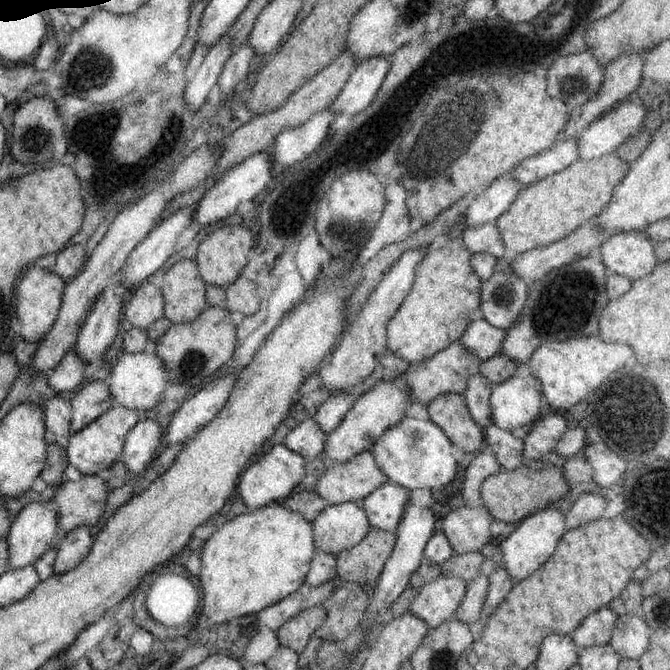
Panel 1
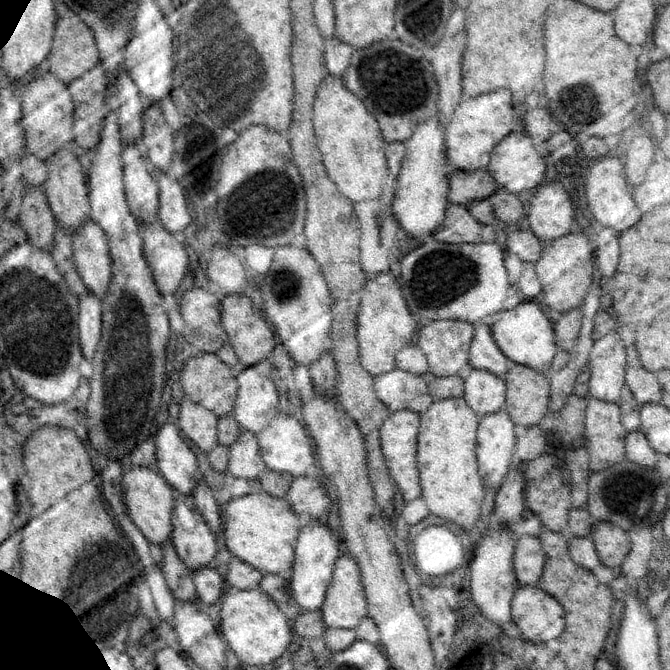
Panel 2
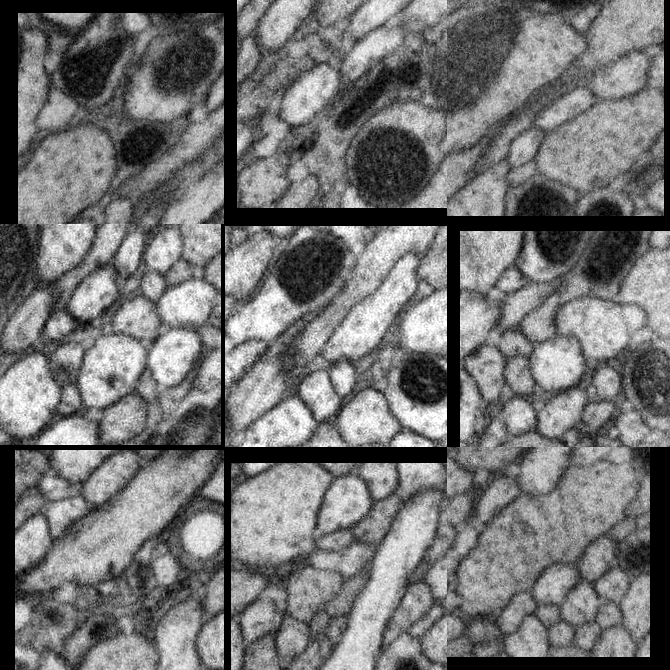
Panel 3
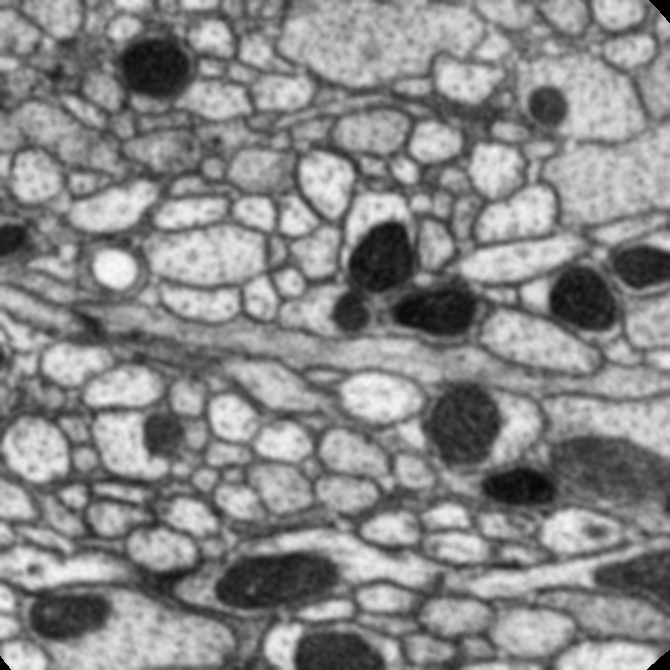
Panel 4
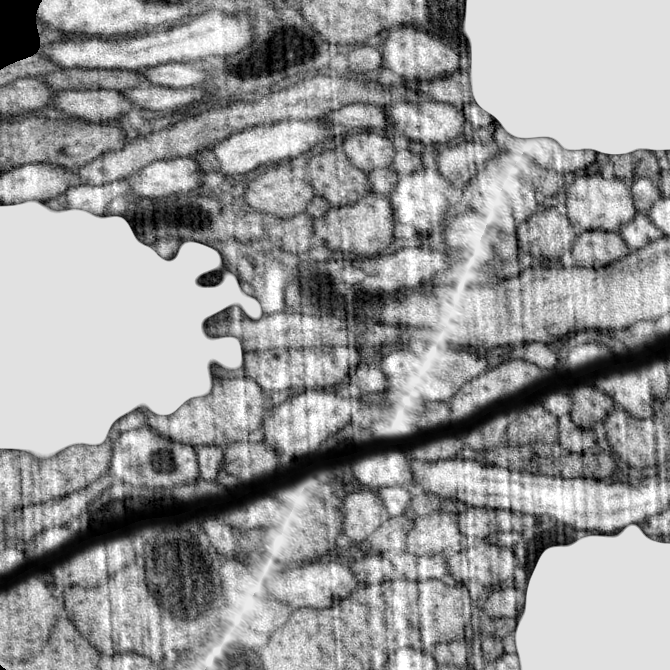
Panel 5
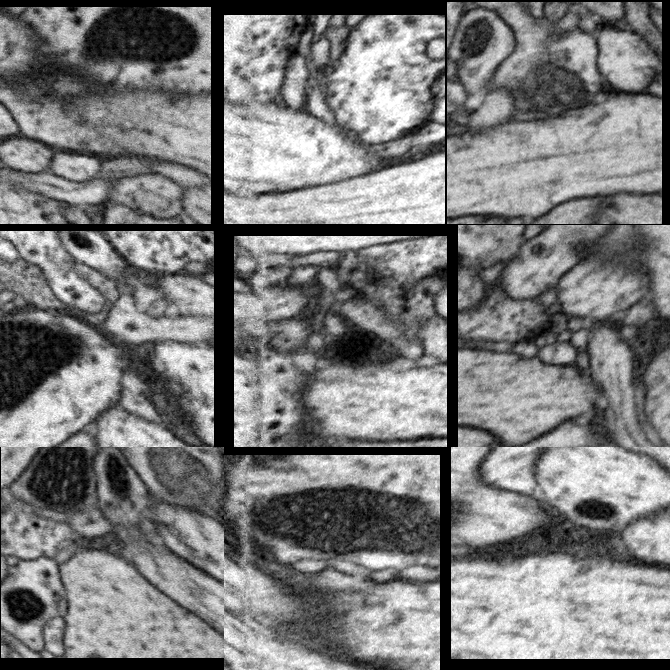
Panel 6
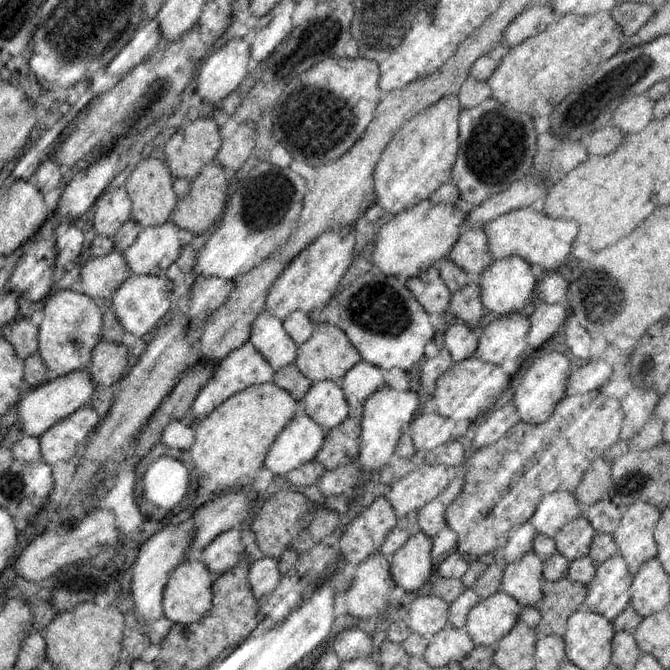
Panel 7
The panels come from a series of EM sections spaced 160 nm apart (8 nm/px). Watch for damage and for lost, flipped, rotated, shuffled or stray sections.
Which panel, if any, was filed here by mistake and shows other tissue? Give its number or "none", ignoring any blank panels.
6

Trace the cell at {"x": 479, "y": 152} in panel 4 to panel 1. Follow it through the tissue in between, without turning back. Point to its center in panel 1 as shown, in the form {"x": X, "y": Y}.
{"x": 516, "y": 402}

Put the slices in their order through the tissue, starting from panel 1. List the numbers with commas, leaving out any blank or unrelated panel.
1, 5, 3, 7, 2, 4

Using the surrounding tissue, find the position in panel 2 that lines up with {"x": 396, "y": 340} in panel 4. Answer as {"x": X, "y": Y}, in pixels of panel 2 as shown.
{"x": 354, "y": 267}

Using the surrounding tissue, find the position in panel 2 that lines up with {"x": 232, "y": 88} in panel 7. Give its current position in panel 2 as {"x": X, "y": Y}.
{"x": 182, "y": 249}

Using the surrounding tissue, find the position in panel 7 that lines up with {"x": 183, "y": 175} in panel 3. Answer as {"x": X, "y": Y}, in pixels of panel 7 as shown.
{"x": 107, "y": 119}

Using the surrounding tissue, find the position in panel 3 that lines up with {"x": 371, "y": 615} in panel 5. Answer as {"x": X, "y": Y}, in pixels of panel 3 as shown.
{"x": 526, "y": 533}

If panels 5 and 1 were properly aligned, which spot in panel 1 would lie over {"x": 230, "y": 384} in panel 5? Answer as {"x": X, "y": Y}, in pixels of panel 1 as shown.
{"x": 409, "y": 308}

